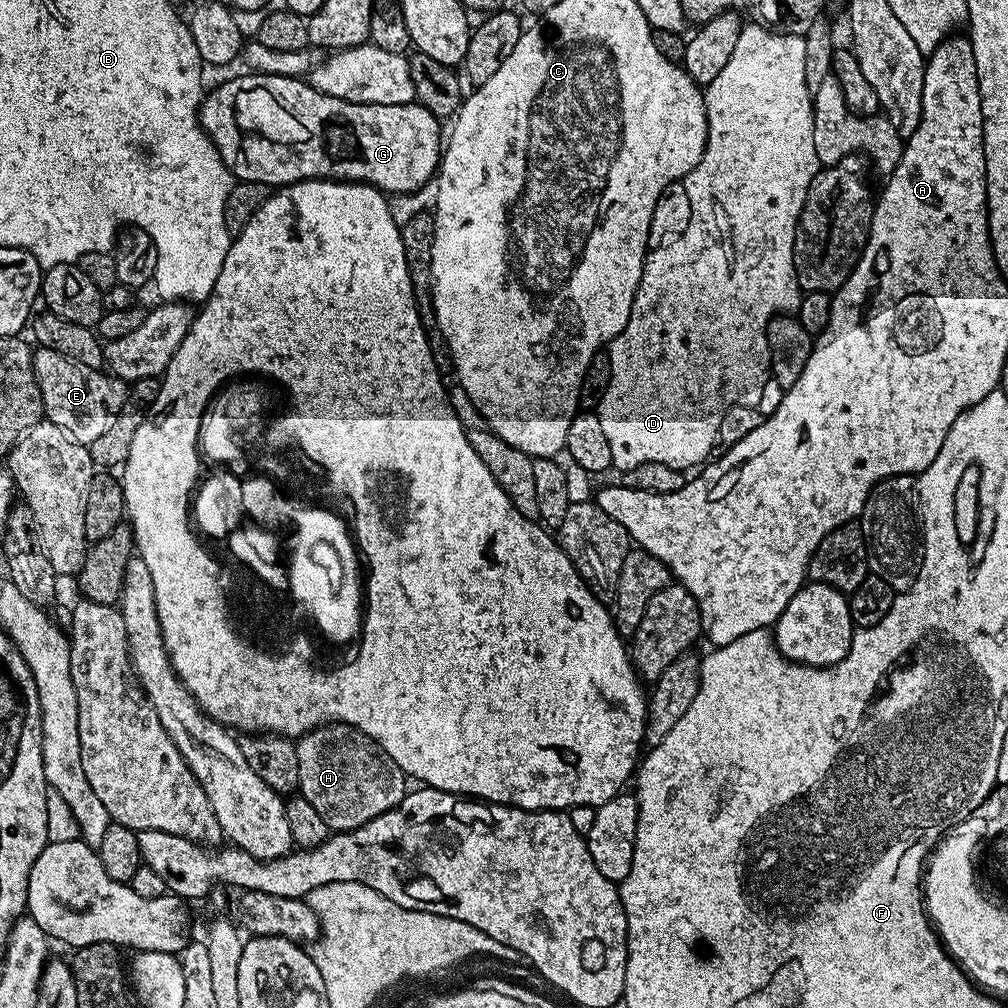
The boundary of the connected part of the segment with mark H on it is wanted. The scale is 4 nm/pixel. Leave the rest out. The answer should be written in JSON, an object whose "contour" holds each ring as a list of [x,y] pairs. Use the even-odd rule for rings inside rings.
{"contour":[[[321,724],[313,732],[299,737],[296,740],[296,749],[299,795],[304,796],[306,802],[310,802],[314,810],[318,810],[318,814],[322,814],[322,822],[326,822],[326,826],[333,833],[349,832],[358,826],[366,826],[366,822],[386,814],[392,808],[399,808],[409,791],[409,781],[398,762],[394,762],[394,758],[390,758],[390,754],[382,750],[382,746],[378,746],[374,738],[362,734],[362,730],[349,724]]]}

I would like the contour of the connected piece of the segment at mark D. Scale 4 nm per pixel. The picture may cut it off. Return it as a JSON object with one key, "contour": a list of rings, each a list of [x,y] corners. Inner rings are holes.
{"contour":[[[745,23],[738,34],[738,46],[734,46],[734,54],[730,54],[730,62],[726,62],[726,66],[722,66],[722,74],[718,74],[718,78],[714,78],[714,82],[703,89],[704,109],[708,119],[706,146],[698,166],[694,166],[694,170],[690,170],[690,174],[682,181],[686,186],[686,198],[690,198],[690,226],[686,226],[684,233],[667,248],[653,248],[649,251],[648,257],[644,259],[642,282],[638,282],[638,294],[634,294],[630,318],[606,348],[610,362],[610,382],[599,393],[598,415],[602,431],[610,442],[612,468],[617,473],[634,470],[634,466],[642,466],[642,462],[662,462],[662,466],[681,470],[703,465],[713,455],[712,447],[717,447],[726,410],[734,406],[757,407],[763,386],[770,376],[768,324],[775,316],[795,314],[800,308],[802,289],[794,270],[794,238],[806,194],[816,173],[822,168],[814,150],[813,93],[808,92],[806,86],[804,39],[803,36],[794,36],[785,30],[773,30],[763,23]]]}

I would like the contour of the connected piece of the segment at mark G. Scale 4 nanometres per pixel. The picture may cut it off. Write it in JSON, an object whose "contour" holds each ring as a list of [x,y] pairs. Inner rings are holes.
{"contour":[[[247,74],[248,76],[236,76],[225,84],[220,84],[212,93],[205,95],[200,101],[200,127],[204,129],[212,140],[212,144],[218,150],[225,166],[233,174],[237,181],[249,180],[269,186],[283,186],[296,184],[300,180],[338,180],[341,182],[355,182],[358,184],[371,184],[385,194],[398,192],[413,192],[422,185],[429,183],[437,175],[442,155],[442,132],[440,136],[441,121],[430,110],[426,110],[419,102],[403,104],[402,106],[378,106],[377,104],[351,104],[349,100],[334,98],[322,94],[311,88],[303,79],[294,76],[278,76],[265,78],[259,74]]]}

